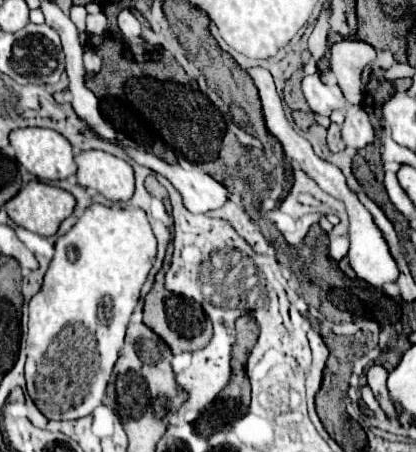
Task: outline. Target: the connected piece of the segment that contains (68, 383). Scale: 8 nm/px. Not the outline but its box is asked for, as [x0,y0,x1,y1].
[25,203,157,419]

